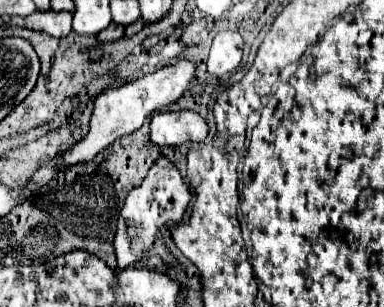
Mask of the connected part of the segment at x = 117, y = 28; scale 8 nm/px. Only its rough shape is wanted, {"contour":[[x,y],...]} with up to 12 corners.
{"contour":[[110,23],[98,41],[102,43],[118,41],[124,37],[124,27]]}

